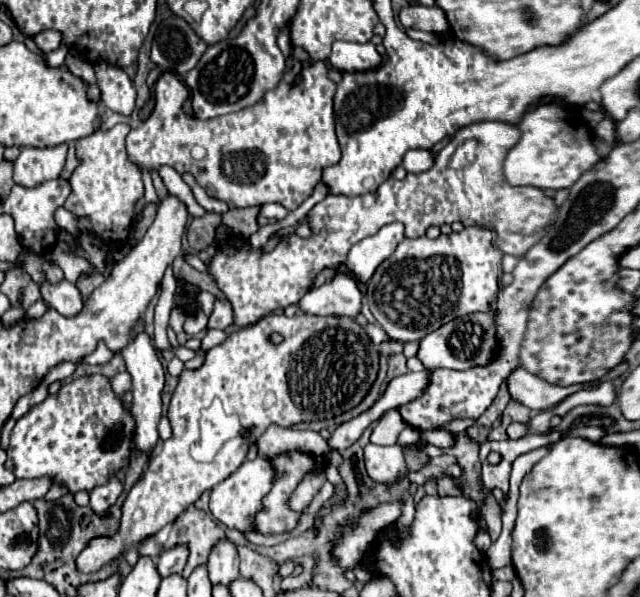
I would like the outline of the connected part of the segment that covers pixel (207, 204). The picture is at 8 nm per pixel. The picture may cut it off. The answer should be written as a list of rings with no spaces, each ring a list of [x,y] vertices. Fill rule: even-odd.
[[[183,174],[183,180],[191,186],[191,190],[193,190],[193,194],[195,194],[195,198],[197,198],[197,202],[207,210],[207,212],[215,212],[215,214],[221,214],[221,212],[227,212],[229,210],[229,206],[227,204],[223,204],[221,200],[213,200],[203,188],[199,188],[197,184],[195,184],[195,180],[189,176],[189,174]]]

